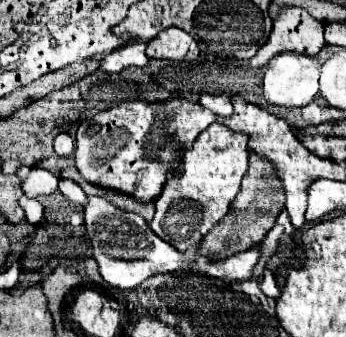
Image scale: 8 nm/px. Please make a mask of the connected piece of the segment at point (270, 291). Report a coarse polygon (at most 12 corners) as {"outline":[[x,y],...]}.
{"outline":[[264,269],[263,281],[259,284],[264,294],[277,299],[280,294],[274,274]]}

